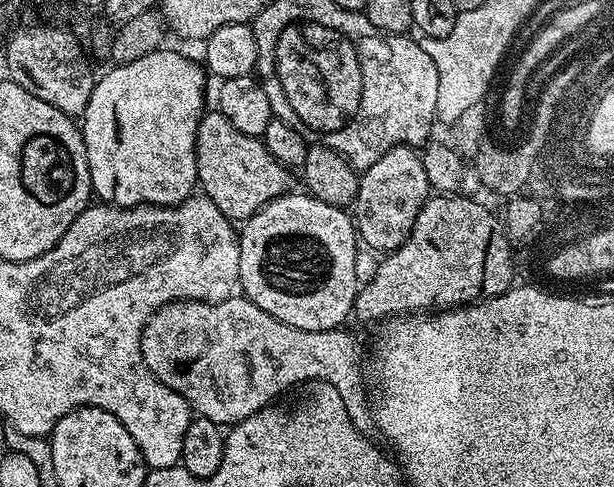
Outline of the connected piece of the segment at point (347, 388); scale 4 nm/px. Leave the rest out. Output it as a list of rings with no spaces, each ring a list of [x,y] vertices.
[[[243,297],[217,303],[179,299],[162,305],[146,321],[142,357],[150,373],[181,395],[201,419],[235,425],[269,406],[275,395],[299,383],[319,381],[338,389],[350,421],[367,432],[374,422],[366,386],[366,355],[360,352],[359,341],[344,330],[294,329],[294,325],[270,317],[266,309],[258,309],[254,301]]]

